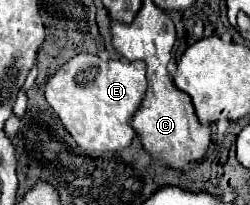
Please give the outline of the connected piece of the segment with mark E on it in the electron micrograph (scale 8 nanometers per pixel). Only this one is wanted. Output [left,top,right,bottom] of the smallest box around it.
[45,54,147,152]

